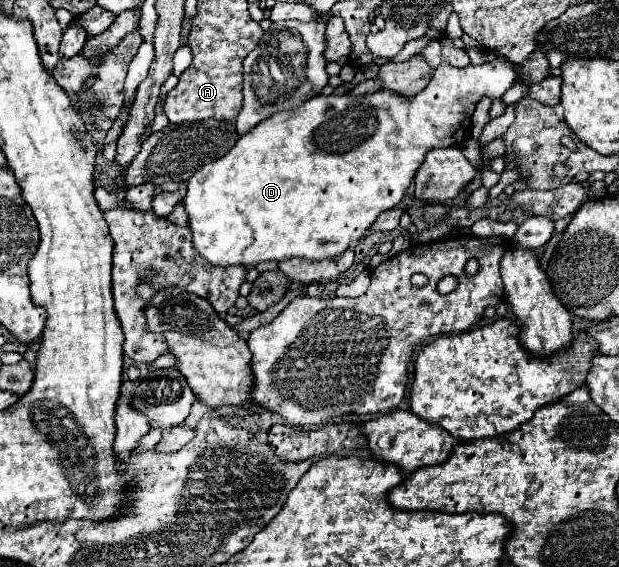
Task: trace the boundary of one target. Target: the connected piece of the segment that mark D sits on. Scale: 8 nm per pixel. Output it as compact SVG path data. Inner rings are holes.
M490 61L490 63L482 63L482 65L468 65L466 69L456 69L448 63L442 63L428 87L424 91L420 91L416 97L412 99L404 99L396 93L390 91L376 91L376 93L368 93L362 97L350 97L350 95L316 95L312 99L308 99L306 103L302 103L296 111L282 111L280 115L272 115L268 117L264 123L258 123L252 131L248 131L246 135L242 135L236 145L220 159L200 167L190 179L188 179L188 187L186 187L186 197L182 201L186 215L188 215L188 227L192 231L192 245L194 249L200 253L200 257L210 263L210 265L242 265L242 267L254 267L256 263L262 261L286 261L292 257L300 257L306 261L322 261L322 259L330 259L330 257L340 257L346 249L350 249L354 243L358 243L372 227L372 223L378 219L380 213L394 209L408 185L414 179L414 173L418 171L420 163L424 161L426 151L434 149L434 147L450 147L450 145L458 145L462 143L462 139L470 133L470 119L474 113L476 103L482 99L482 95L488 97L502 97L514 83L516 75L512 71L512 67L504 61Z

